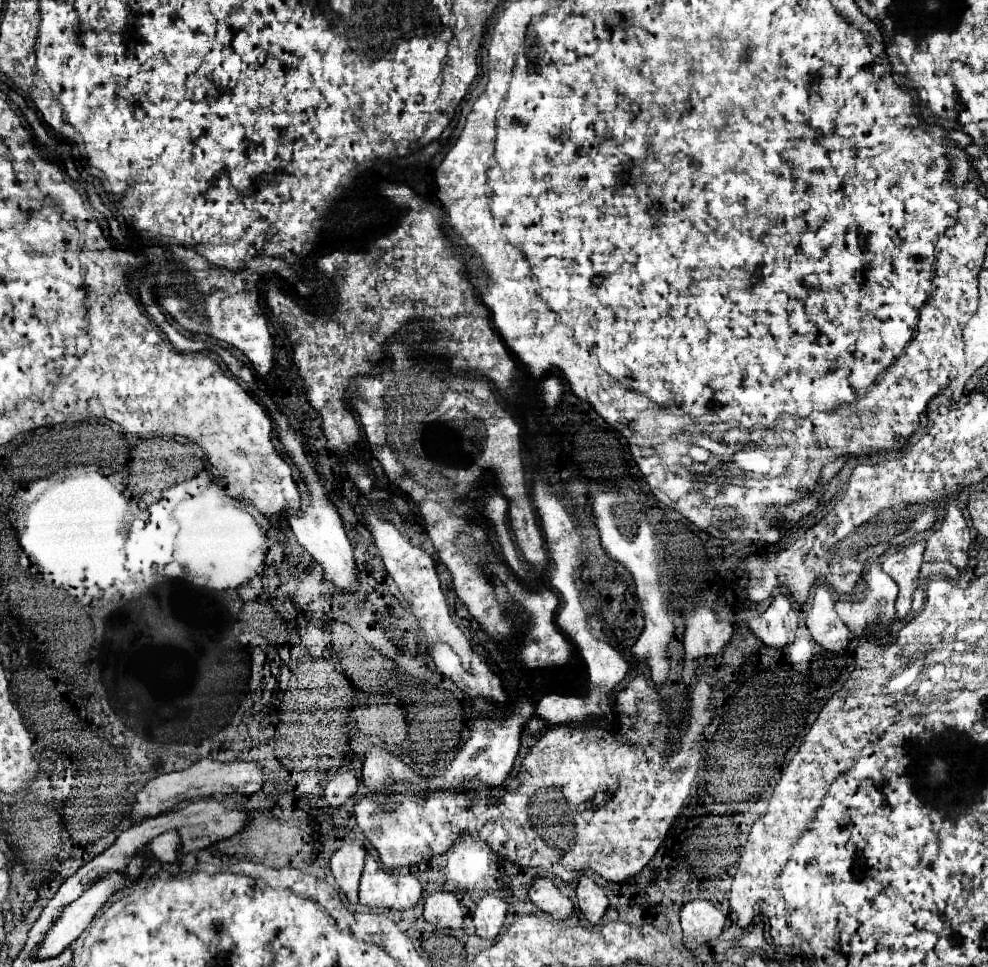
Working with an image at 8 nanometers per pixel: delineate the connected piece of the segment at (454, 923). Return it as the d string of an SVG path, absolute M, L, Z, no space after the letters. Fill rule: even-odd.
M438 890L424 900L424 918L438 928L462 928L462 908L452 892Z

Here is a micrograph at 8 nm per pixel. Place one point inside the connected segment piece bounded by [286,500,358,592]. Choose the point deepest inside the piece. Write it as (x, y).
(318, 527)

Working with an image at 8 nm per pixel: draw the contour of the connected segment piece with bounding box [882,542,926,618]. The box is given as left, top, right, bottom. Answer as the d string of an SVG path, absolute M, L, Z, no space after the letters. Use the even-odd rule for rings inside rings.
M914 542L912 546L906 546L894 554L884 556L886 558L882 562L884 572L888 572L900 586L900 594L896 600L896 616L898 618L904 618L910 612L912 594L918 586L918 570L922 564L924 548L926 548L926 542Z

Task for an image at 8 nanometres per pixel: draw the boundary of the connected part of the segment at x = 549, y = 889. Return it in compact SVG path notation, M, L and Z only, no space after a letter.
M534 878L528 898L542 910L552 914L554 918L568 918L574 910L572 900L550 880L550 878Z

